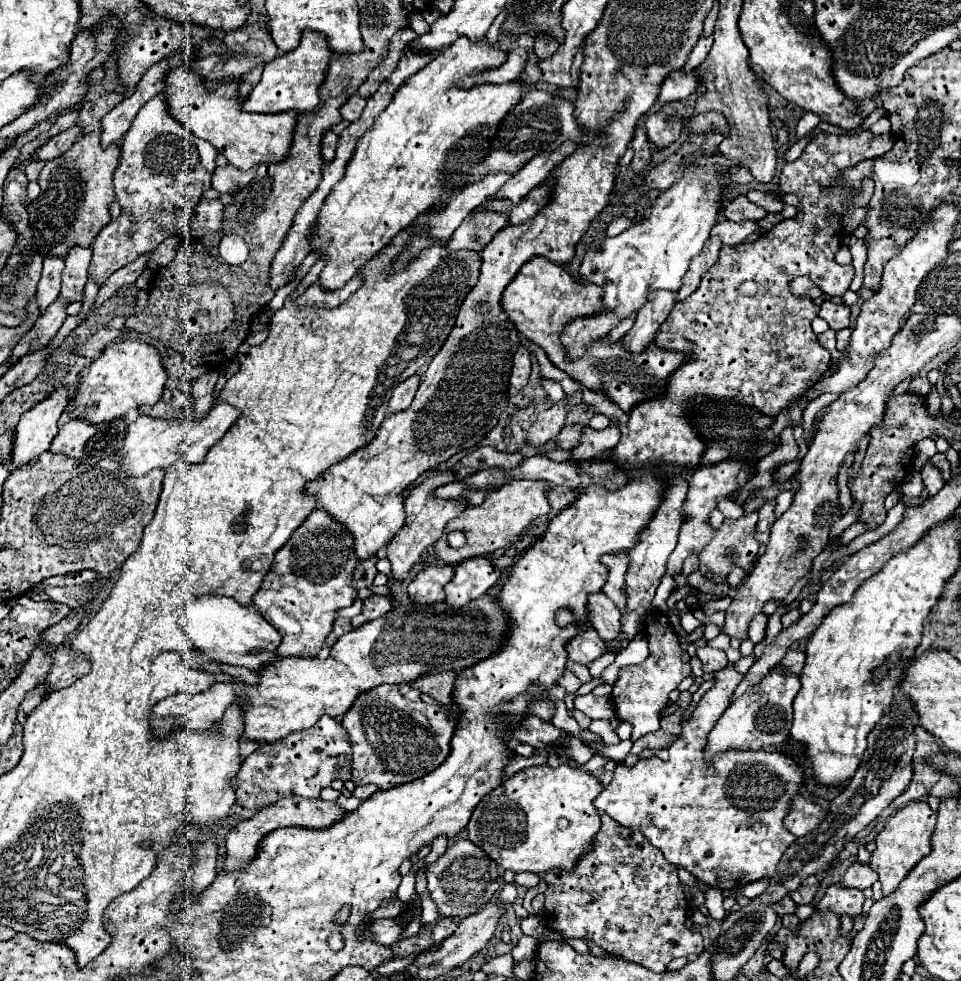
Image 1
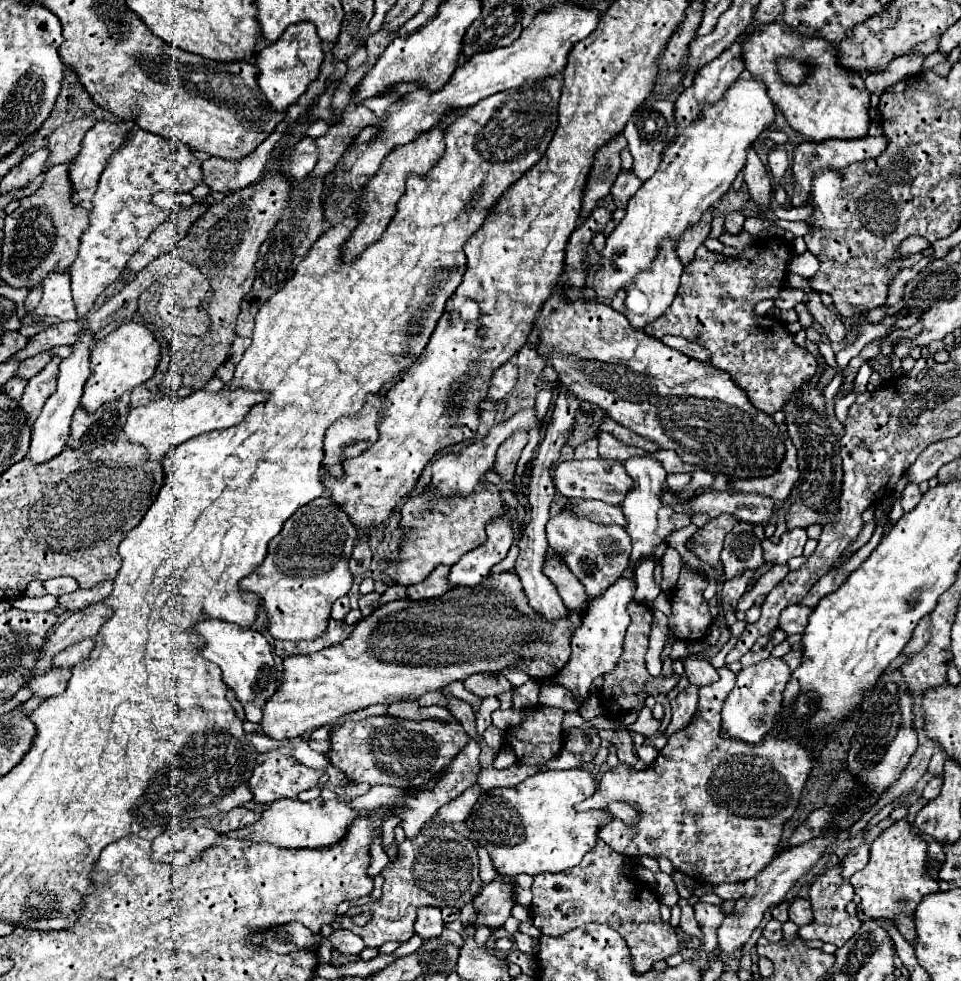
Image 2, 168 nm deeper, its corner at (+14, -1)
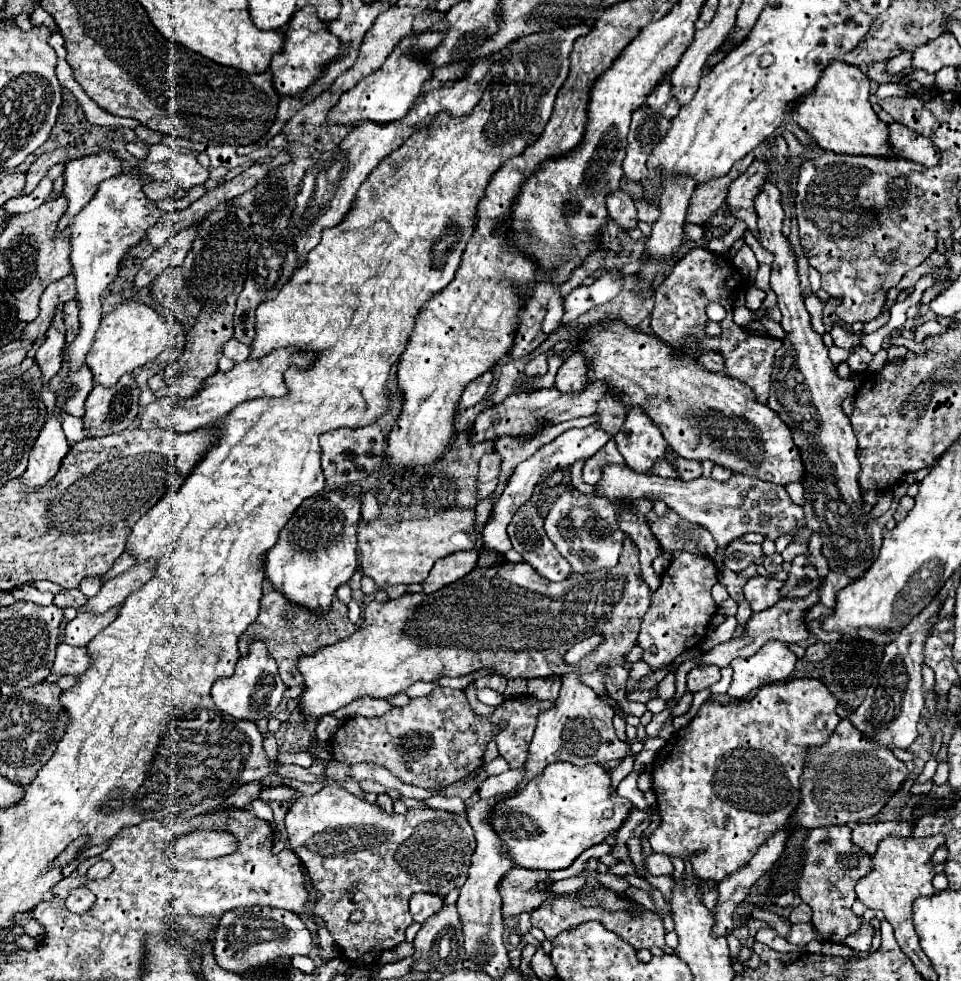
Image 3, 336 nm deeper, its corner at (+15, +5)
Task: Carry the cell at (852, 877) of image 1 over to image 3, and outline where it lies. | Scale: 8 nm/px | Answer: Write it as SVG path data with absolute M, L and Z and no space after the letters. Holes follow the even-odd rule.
M893 820L893 822L871 822L871 824L859 824L853 828L853 842L861 846L865 852L873 854L877 850L877 844L885 840L885 836L909 837L913 831L912 823Z

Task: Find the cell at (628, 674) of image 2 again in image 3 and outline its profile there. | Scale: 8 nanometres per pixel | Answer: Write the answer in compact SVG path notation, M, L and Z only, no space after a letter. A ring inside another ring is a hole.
M625 536L625 548L621 552L621 560L617 564L617 568L601 568L601 572L591 572L589 576L577 576L575 572L571 576L567 576L563 582L547 582L543 576L539 576L527 562L501 562L501 564L495 564L495 566L489 566L489 568L475 568L469 576L465 576L463 580L457 580L455 584L449 584L441 590L437 590L435 594L425 594L425 592L419 592L419 594L403 594L401 598L397 600L389 600L385 604L379 604L379 602L371 602L367 608L365 608L365 620L363 620L363 626L359 626L359 630L333 644L333 646L325 646L321 650L317 650L313 656L303 656L299 660L299 670L303 674L303 680L305 680L305 692L301 696L301 708L305 712L307 718L321 718L323 714L331 714L343 706L347 706L349 702L353 702L355 698L359 696L373 696L373 698L387 698L387 696L393 696L393 694L399 694L399 692L405 692L413 682L421 680L421 682L435 682L443 676L451 676L451 678L457 678L457 676L465 676L465 674L471 674L473 670L493 670L495 674L507 678L507 680L513 680L513 678L525 678L525 680L531 680L531 678L537 678L537 676L563 676L567 674L567 666L561 662L561 656L567 652L567 648L571 648L573 644L593 636L593 632L601 632L605 634L605 640L587 656L587 670L599 670L599 666L603 662L619 662L619 664L625 664L623 656L637 644L637 634L639 634L639 626L641 626L641 620L643 620L643 614L647 612L651 604L651 590L649 586L645 584L645 580L641 578L641 570L639 570L639 550L637 546L633 544L633 540L629 536Z

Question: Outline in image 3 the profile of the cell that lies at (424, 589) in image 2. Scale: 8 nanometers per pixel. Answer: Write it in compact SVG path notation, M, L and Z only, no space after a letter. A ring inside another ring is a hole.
M469 550L469 552L455 552L453 556L445 556L437 560L437 564L431 568L427 580L423 582L423 592L431 594L437 592L443 586L449 586L457 582L459 578L467 576L475 566L477 566L479 552Z

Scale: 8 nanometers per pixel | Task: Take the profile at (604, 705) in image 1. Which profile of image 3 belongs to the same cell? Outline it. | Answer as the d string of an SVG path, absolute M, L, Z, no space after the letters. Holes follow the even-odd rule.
M549 676L549 678L533 678L527 682L529 686L529 696L539 698L539 700L557 700L559 690L561 690L561 678L559 676Z

